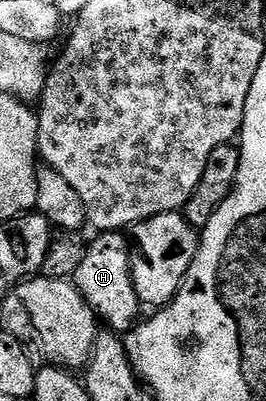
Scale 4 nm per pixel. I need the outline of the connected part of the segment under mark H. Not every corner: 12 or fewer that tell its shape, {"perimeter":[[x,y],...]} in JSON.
{"perimeter":[[121,231],[98,232],[71,278],[98,322],[124,335],[143,306]]}

